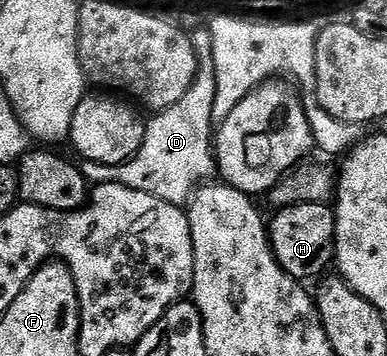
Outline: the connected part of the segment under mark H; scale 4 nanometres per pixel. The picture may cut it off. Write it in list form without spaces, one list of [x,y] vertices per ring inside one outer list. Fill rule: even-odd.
[[[304,203],[303,205],[285,205],[269,218],[268,232],[270,246],[278,265],[284,267],[288,275],[297,281],[309,282],[309,277],[321,278],[326,268],[334,261],[334,236],[336,223],[334,210],[326,203]]]

